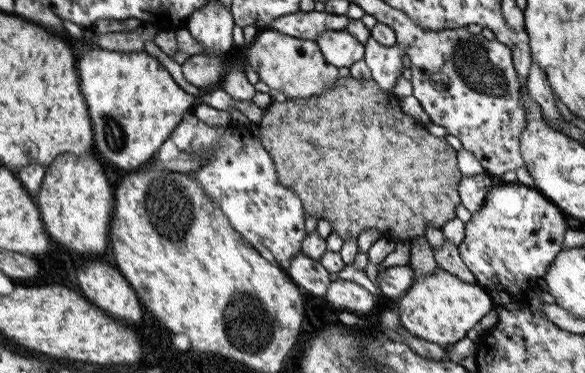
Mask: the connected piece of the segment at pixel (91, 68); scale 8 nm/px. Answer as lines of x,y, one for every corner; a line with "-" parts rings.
105,48
92,49
77,61
77,71
81,79
81,91
89,107
95,145
111,163
121,169
137,169
142,164
153,162
161,144
170,137
181,118
194,110
197,97
188,94
175,82
169,71
146,51
116,52

